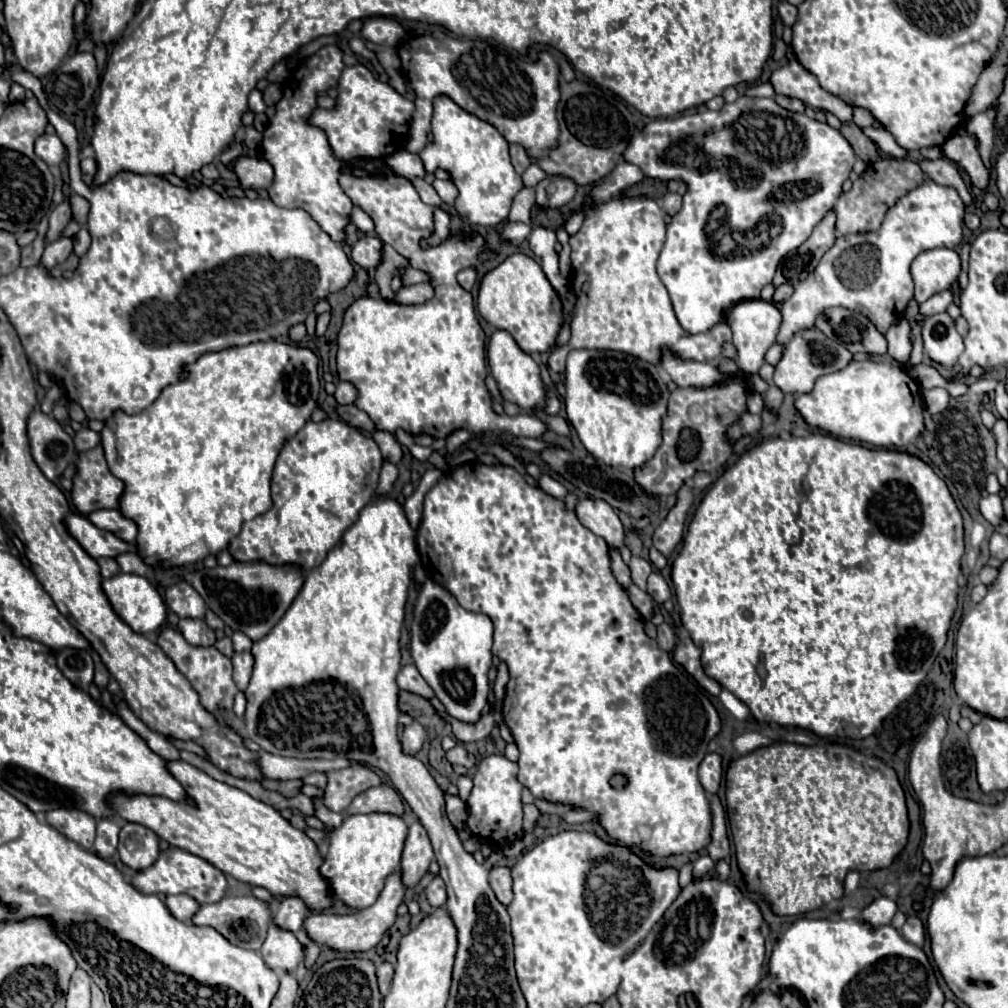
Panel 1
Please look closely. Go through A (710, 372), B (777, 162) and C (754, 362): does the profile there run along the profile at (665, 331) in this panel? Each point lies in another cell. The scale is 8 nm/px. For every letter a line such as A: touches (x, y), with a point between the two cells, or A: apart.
A: touches (683, 358)
B: touches (670, 297)
C: touches (730, 329)

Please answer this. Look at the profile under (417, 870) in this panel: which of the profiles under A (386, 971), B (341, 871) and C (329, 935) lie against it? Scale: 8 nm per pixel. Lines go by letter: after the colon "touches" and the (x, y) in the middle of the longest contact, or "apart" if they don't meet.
A: apart
B: touches (403, 847)
C: touches (402, 881)

